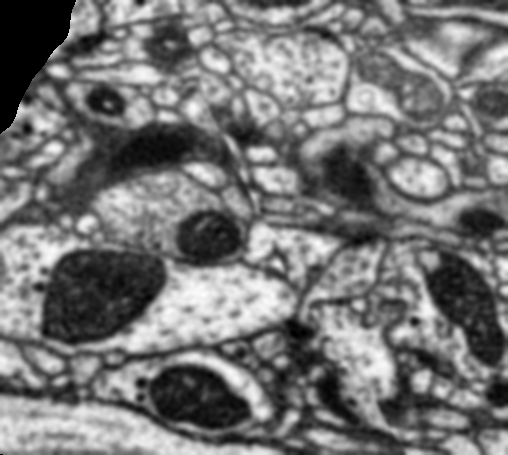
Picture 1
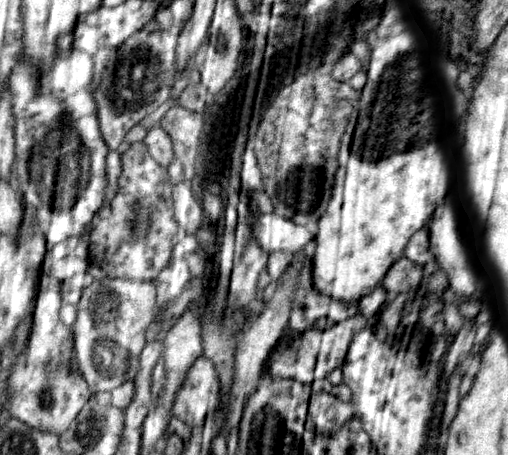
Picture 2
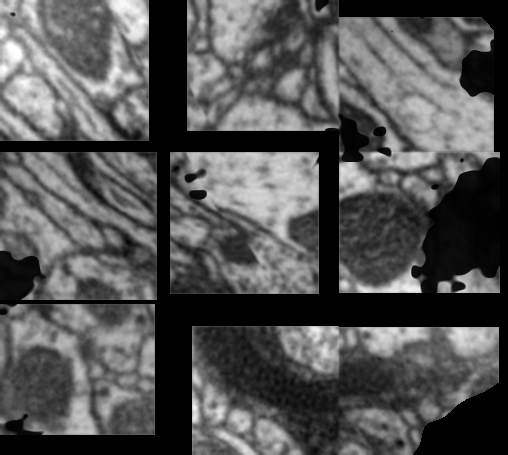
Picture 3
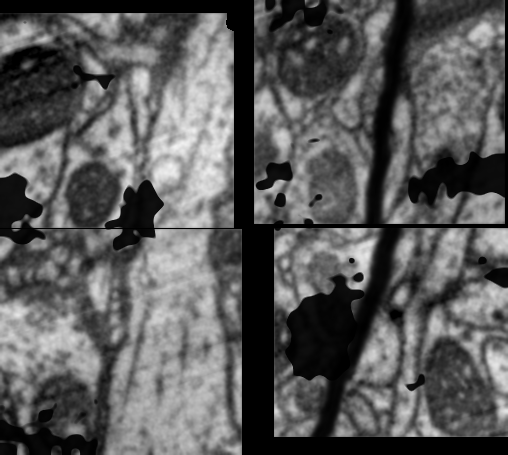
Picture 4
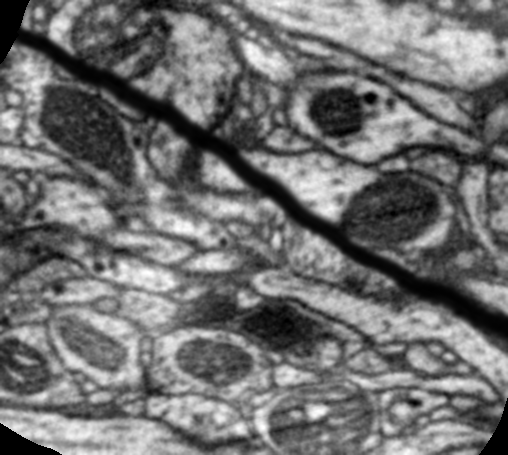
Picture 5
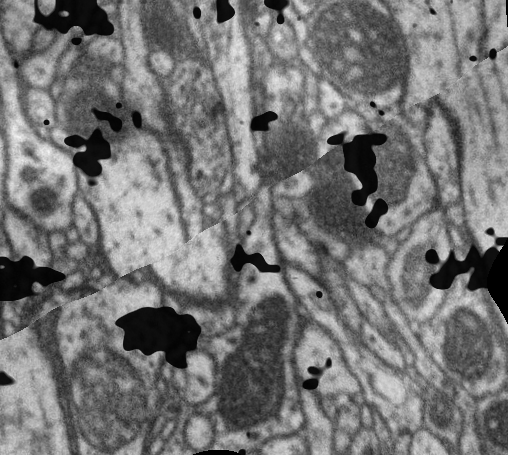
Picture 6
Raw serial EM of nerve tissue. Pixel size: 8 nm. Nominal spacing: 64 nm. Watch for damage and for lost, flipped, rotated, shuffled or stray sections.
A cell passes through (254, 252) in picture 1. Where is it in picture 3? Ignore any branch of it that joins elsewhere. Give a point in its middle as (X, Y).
(186, 232)

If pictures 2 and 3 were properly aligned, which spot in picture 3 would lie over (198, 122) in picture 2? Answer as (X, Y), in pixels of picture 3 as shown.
(235, 398)

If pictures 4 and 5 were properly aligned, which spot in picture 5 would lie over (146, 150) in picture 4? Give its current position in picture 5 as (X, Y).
(409, 82)

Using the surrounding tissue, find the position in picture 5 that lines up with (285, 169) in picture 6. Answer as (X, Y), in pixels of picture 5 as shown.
(262, 320)

